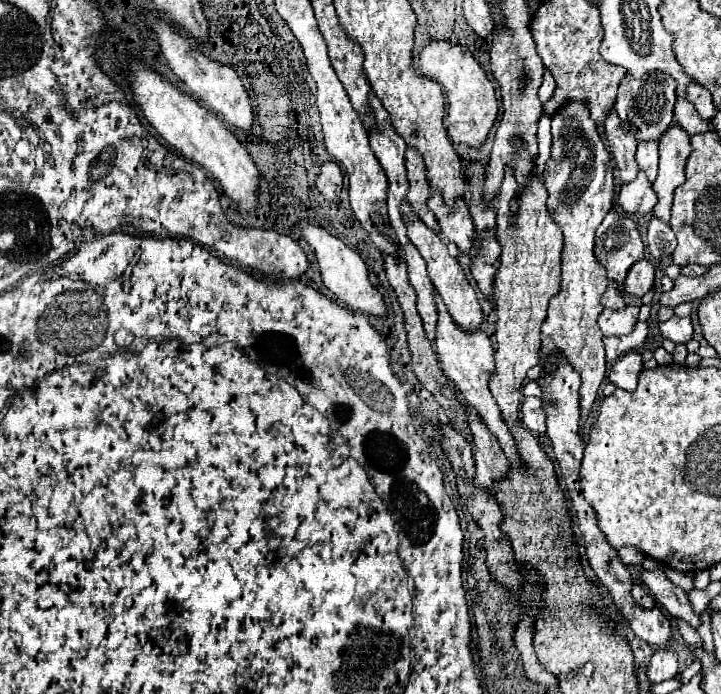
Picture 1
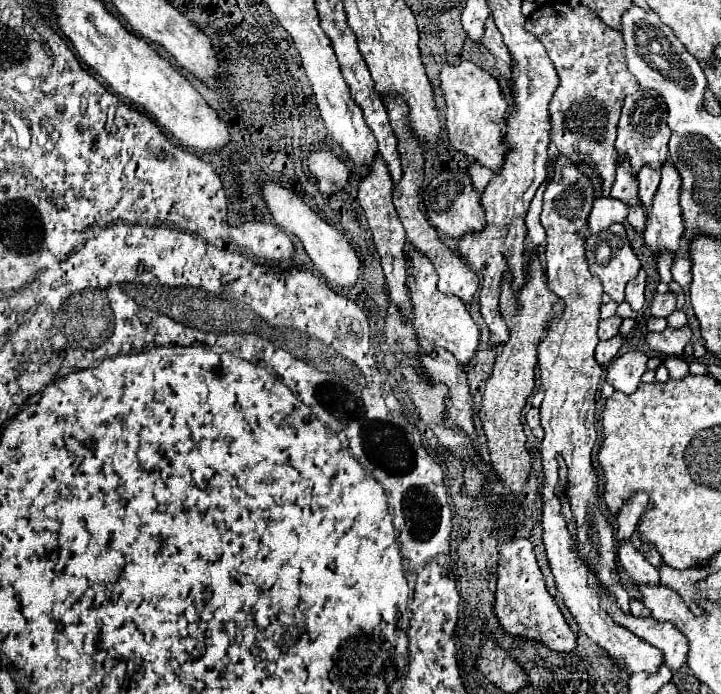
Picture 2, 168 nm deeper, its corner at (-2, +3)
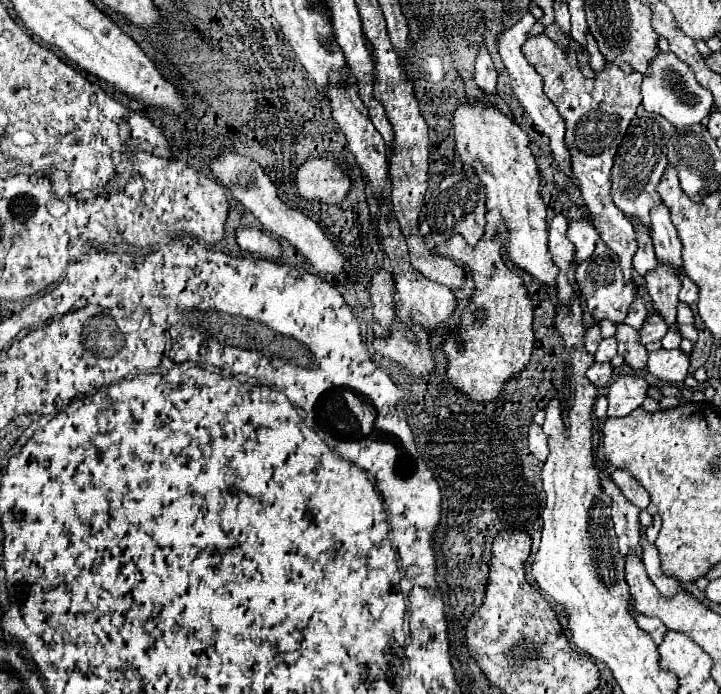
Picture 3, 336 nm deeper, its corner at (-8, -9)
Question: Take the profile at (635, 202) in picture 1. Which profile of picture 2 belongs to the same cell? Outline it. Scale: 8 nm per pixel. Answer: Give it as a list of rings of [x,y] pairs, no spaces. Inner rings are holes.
[[[599,196],[591,208],[591,214],[587,216],[587,230],[579,232],[579,236],[583,238],[589,238],[591,234],[597,234],[605,228],[609,228],[611,224],[619,222],[623,224],[625,222],[625,216],[627,216],[629,208],[627,204],[623,204],[621,200],[611,200],[611,198],[603,198]]]

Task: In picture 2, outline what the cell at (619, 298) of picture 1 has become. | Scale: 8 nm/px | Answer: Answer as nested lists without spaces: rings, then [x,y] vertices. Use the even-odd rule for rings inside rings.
[[[603,294],[601,296],[601,308],[599,308],[599,316],[601,316],[601,320],[603,318],[609,318],[609,316],[613,316],[615,314],[615,310],[617,310],[617,304],[607,296],[607,294]]]

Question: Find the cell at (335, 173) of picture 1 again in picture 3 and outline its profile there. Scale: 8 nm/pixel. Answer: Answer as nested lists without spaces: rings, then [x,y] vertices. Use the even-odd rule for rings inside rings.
[[[309,160],[299,166],[297,192],[307,200],[321,200],[325,204],[343,202],[351,190],[351,178],[335,160]]]

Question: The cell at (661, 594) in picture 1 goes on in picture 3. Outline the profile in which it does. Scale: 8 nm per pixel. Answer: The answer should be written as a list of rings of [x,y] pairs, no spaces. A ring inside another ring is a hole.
[[[603,472],[601,474],[603,478],[603,486],[605,486],[605,492],[609,492],[611,500],[613,500],[613,522],[615,522],[615,532],[617,532],[617,538],[619,538],[619,552],[621,556],[629,556],[629,554],[635,554],[637,558],[641,558],[641,544],[639,544],[639,512],[641,508],[629,504],[625,500],[625,496],[619,492],[619,488],[613,484],[613,480]]]

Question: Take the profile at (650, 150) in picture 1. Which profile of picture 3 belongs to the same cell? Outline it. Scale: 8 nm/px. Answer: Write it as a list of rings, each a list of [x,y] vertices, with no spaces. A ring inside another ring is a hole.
[[[665,204],[651,208],[651,238],[659,260],[681,268],[681,240],[677,236],[677,230],[669,216],[669,208],[665,208]]]

